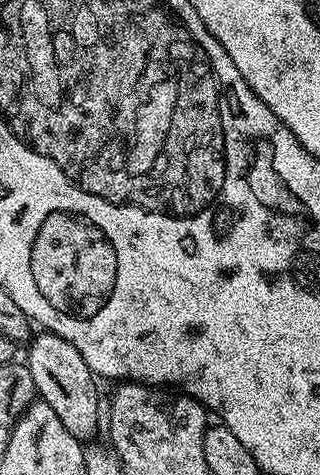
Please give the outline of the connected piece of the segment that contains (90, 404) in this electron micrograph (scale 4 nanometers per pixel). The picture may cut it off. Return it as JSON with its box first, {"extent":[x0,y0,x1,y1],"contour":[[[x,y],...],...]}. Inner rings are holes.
{"extent":[24,332,100,439],"contour":[[[39,332],[37,336],[29,342],[30,350],[26,353],[24,364],[30,370],[35,394],[56,411],[60,423],[72,431],[80,439],[90,439],[93,433],[99,432],[97,423],[97,403],[100,398],[98,392],[99,382],[96,380],[94,372],[80,359],[80,351],[72,343],[60,339],[60,335]]]}

